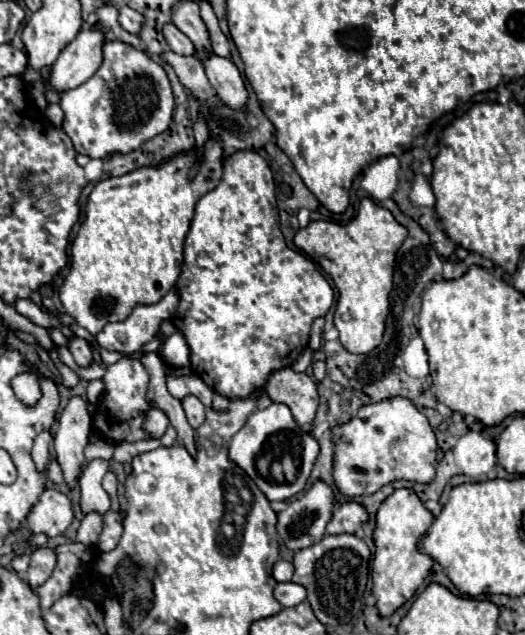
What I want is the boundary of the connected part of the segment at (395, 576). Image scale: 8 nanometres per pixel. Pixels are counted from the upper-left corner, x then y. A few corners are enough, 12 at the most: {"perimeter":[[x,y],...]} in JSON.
{"perimeter":[[408,488],[378,508],[372,594],[382,618],[432,568],[418,540],[434,516]]}

